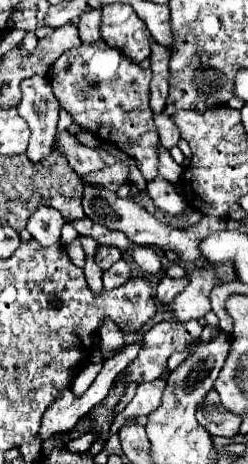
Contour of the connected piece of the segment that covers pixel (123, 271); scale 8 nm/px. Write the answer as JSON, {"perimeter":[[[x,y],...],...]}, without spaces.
{"perimeter":[[[125,260],[115,262],[107,272],[103,272],[103,288],[113,290],[115,286],[121,286],[129,278],[129,264]]]}

